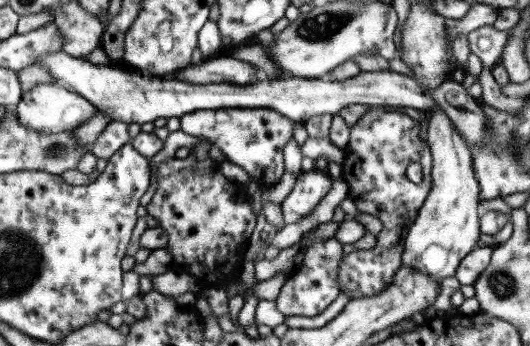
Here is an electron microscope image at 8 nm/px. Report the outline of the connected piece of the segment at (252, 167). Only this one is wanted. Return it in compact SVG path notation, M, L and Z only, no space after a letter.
M226 108L226 109L214 109L214 110L194 110L189 112L188 114L183 114L182 116L178 117L179 122L179 130L180 132L184 132L184 134L189 134L190 136L196 136L197 138L204 138L208 140L212 145L219 148L220 152L226 158L226 161L232 162L232 164L236 164L236 166L240 166L244 172L248 173L248 176L252 181L255 181L258 184L267 187L269 185L276 184L278 180L280 180L280 176L284 174L284 167L283 167L283 148L286 145L286 141L292 137L292 127L294 127L294 123L302 123L301 122L294 122L294 120L290 120L290 118L286 118L286 116L282 116L282 114L278 114L276 110L270 110L270 108Z

